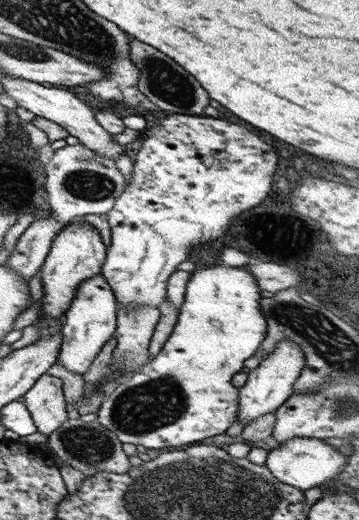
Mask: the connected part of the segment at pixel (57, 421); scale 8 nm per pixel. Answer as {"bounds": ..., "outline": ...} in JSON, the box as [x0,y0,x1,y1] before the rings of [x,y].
{"bounds":[23,374,66,437],"outline":[[[42,374],[23,394],[23,398],[23,405],[32,417],[36,432],[48,437],[62,422],[66,422],[64,396],[59,378]]]}

